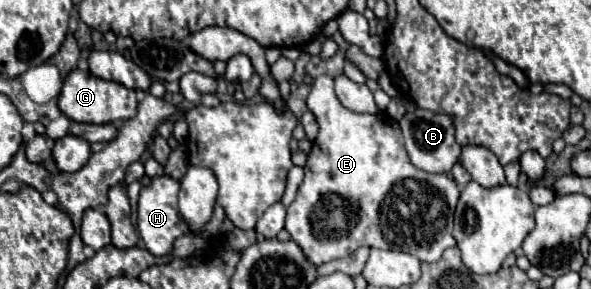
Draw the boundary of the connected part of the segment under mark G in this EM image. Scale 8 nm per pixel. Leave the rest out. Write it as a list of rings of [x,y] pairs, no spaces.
[[[73,70],[67,74],[63,90],[59,94],[59,108],[65,116],[73,122],[87,122],[87,124],[109,124],[109,122],[123,122],[137,116],[137,96],[135,90],[121,86],[119,82],[109,82],[93,76],[89,70]]]

